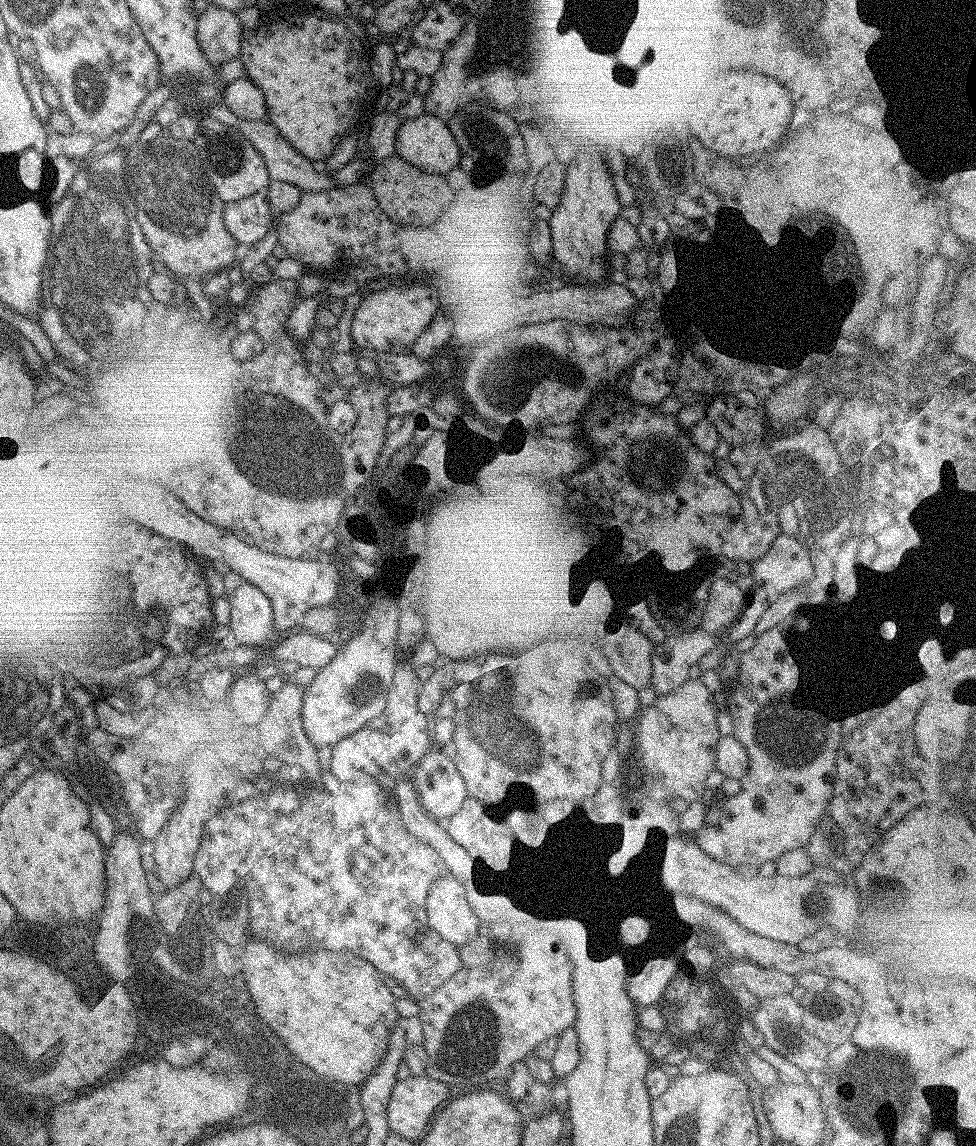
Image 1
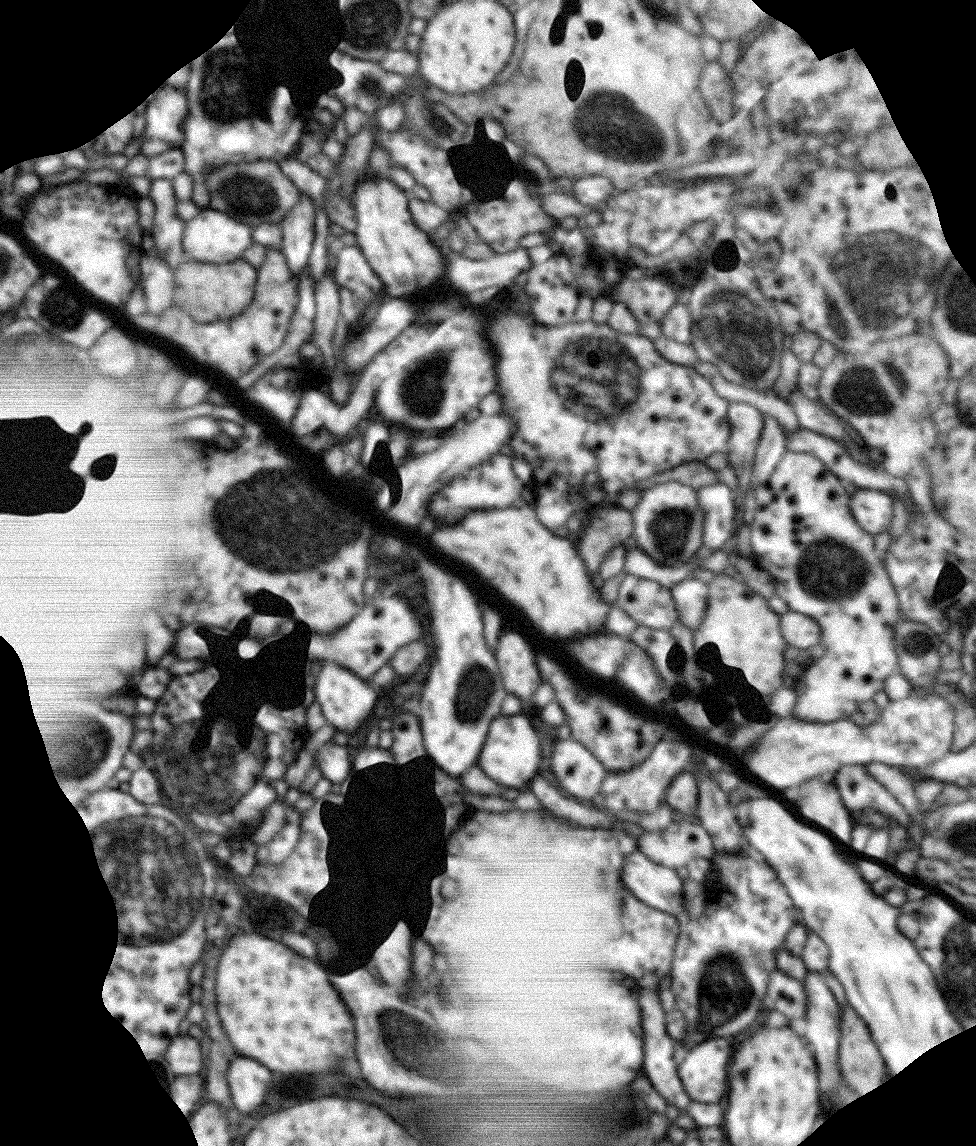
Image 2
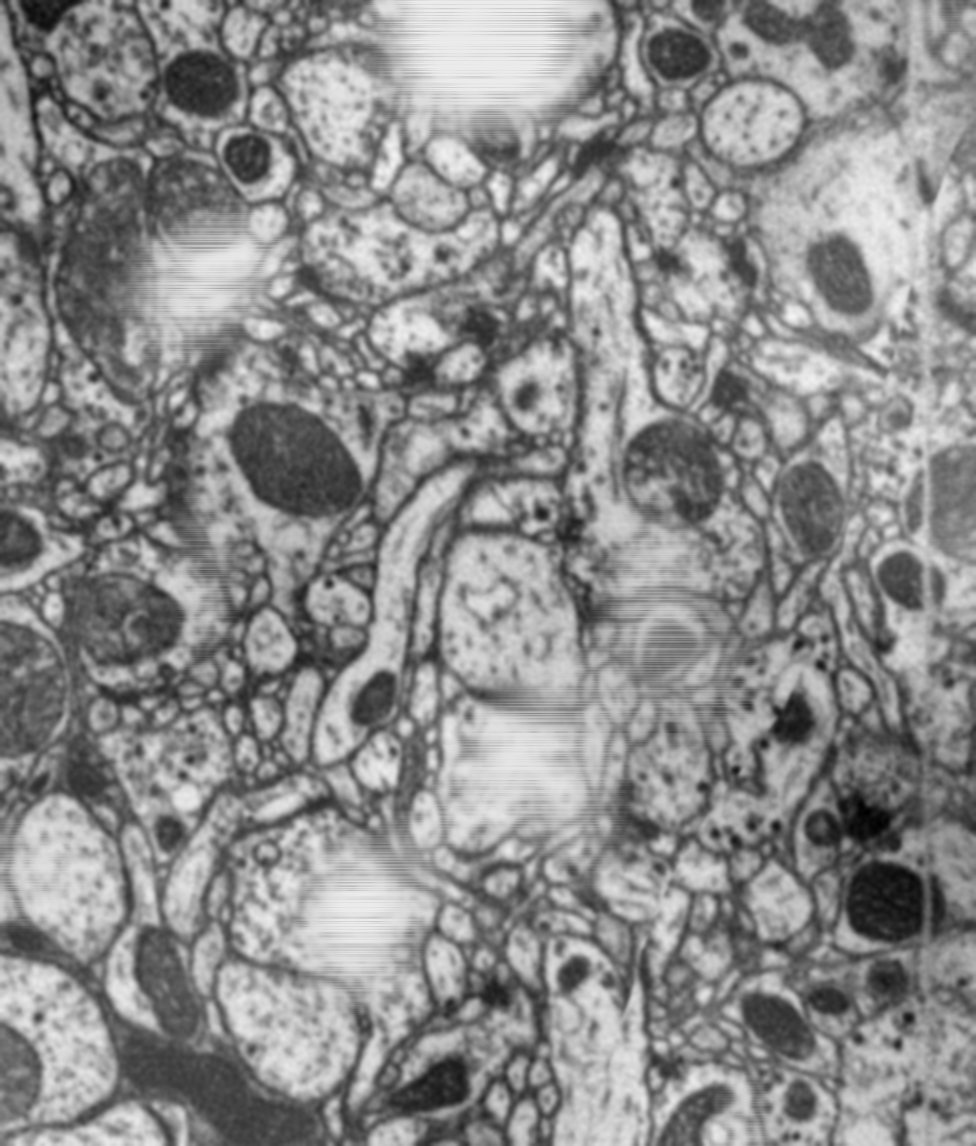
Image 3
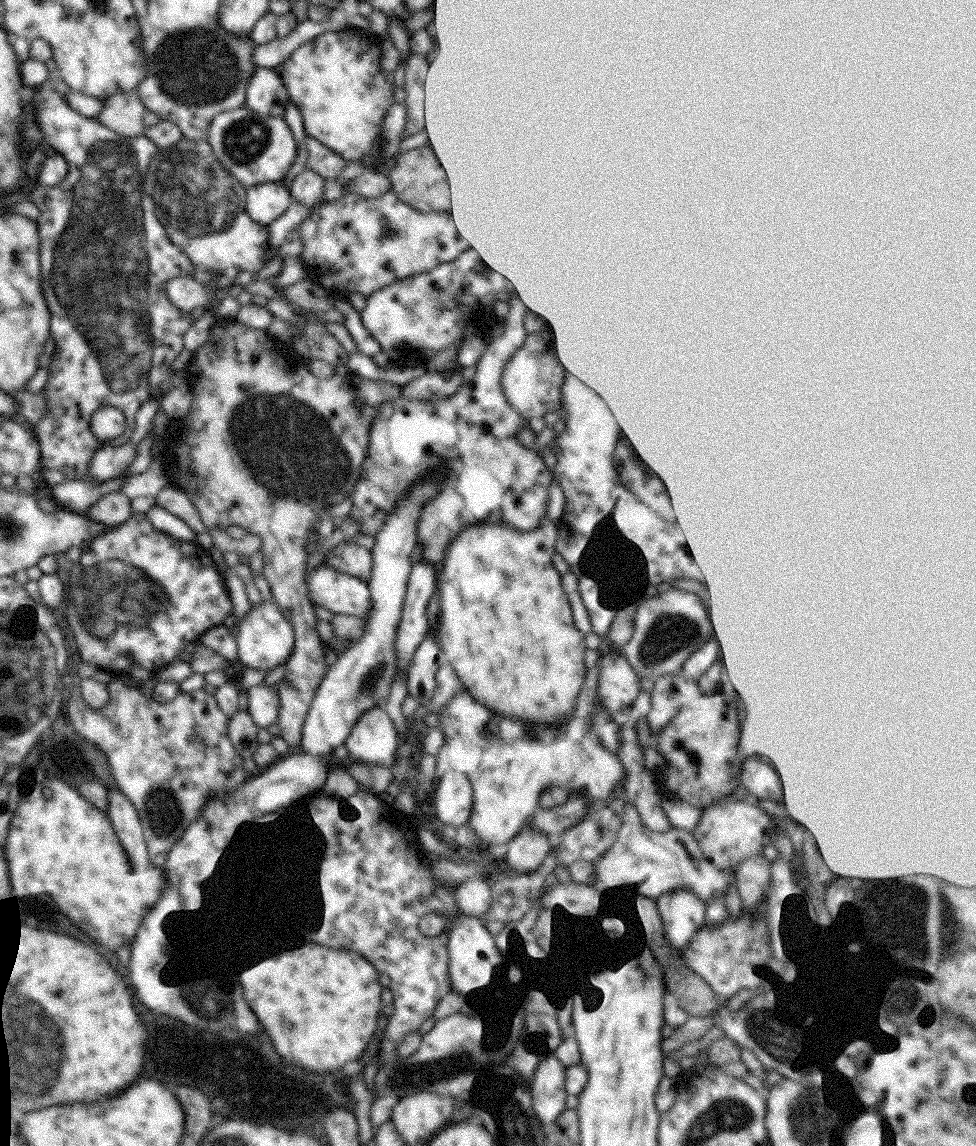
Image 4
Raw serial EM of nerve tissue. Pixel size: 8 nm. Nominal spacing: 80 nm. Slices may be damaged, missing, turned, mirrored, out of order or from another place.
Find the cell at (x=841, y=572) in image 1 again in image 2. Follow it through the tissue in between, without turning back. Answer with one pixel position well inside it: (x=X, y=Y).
(x=812, y=417)

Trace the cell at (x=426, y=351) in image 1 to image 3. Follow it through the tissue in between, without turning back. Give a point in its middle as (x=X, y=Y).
(x=459, y=366)

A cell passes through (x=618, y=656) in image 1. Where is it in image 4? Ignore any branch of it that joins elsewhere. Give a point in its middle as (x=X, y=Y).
(x=619, y=686)

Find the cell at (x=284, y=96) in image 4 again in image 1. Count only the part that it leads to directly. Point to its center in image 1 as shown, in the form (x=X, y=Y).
(x=246, y=99)

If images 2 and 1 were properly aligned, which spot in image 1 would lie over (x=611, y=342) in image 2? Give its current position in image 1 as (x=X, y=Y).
(x=688, y=442)

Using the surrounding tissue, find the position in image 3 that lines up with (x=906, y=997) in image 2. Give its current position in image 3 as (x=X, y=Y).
(x=615, y=1136)

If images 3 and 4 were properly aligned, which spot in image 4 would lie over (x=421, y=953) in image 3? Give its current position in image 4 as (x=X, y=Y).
(x=444, y=929)

